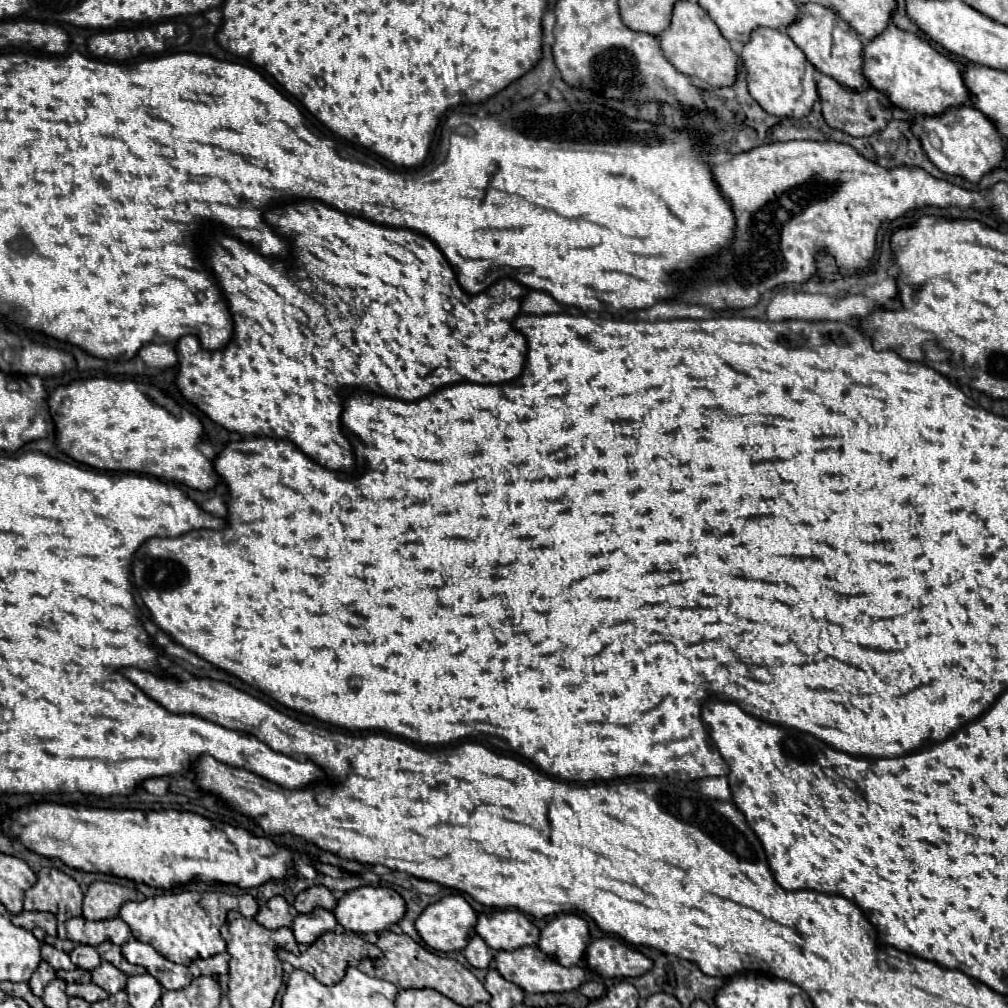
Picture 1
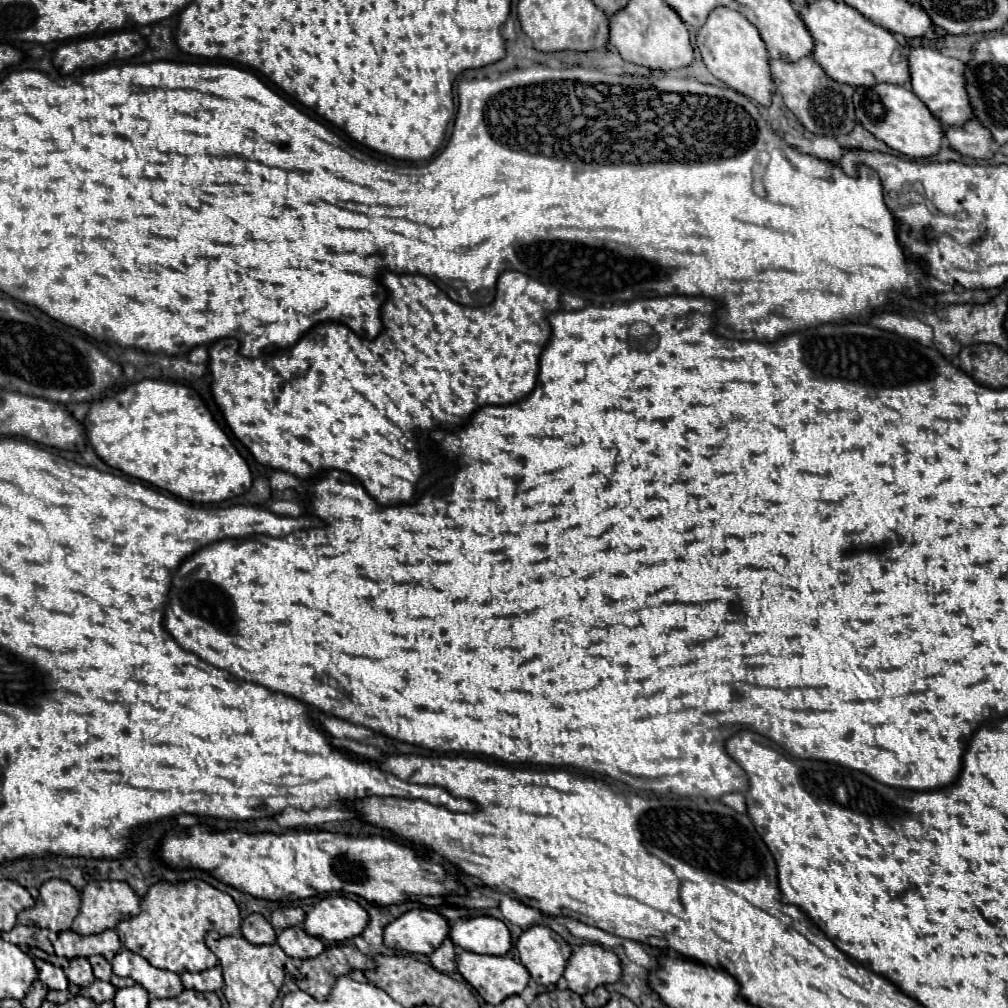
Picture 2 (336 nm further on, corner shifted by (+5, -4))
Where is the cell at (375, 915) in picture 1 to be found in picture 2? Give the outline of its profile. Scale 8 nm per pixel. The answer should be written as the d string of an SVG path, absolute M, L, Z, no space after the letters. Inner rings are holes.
M348 897L320 899L304 919L304 931L322 941L344 941L360 935L368 925L368 913Z

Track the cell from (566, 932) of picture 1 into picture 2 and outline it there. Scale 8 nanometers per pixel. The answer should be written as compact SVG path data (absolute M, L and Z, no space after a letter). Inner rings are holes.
M528 927L516 941L522 965L530 977L544 987L556 985L570 957L570 945L550 927Z

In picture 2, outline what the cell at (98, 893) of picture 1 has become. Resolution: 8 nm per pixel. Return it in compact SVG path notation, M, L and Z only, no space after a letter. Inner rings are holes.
M90 881L82 891L82 907L72 923L72 931L80 935L94 935L114 929L120 921L132 919L140 913L140 897L126 881Z

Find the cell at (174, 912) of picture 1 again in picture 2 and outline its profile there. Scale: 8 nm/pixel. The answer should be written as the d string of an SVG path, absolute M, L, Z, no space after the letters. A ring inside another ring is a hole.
M158 881L142 899L140 915L118 923L116 933L128 951L142 955L150 965L158 969L182 975L184 971L206 971L218 963L216 955L204 943L208 931L230 936L240 929L241 923L242 917L234 899L228 893L222 893L216 887L208 885L206 881Z

